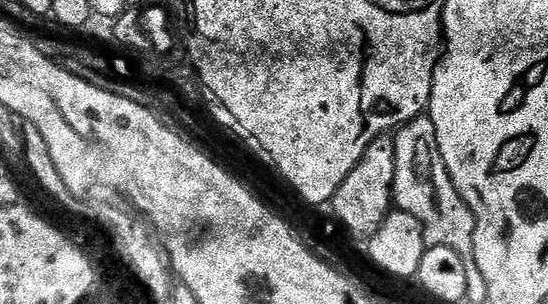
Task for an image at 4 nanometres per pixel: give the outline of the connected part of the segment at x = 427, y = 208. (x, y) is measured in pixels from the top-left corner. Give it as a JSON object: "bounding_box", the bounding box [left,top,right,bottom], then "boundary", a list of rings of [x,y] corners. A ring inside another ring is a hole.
{"bounding_box":[393,115,475,266],"boundary":[[[422,115],[408,121],[396,130],[397,170],[393,184],[396,208],[403,213],[415,215],[423,227],[426,246],[446,245],[455,251],[467,266],[475,259],[475,223],[469,204],[461,198],[461,190],[451,179],[447,163],[439,151],[439,139],[435,135],[435,123]]]}

